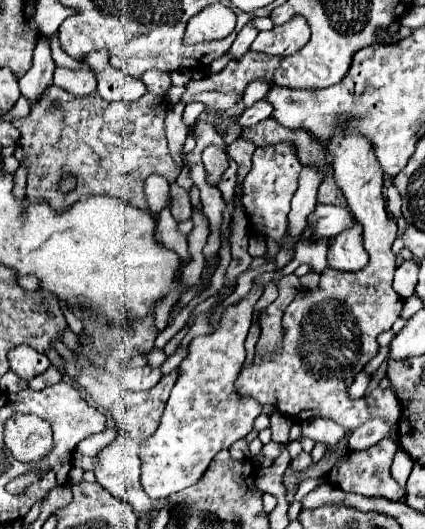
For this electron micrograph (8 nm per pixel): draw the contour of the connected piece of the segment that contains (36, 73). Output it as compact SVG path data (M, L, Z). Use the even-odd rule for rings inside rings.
M42 36L34 50L32 68L18 80L20 92L28 100L28 104L34 104L52 86L54 68L56 64L50 56L50 42L46 36Z

